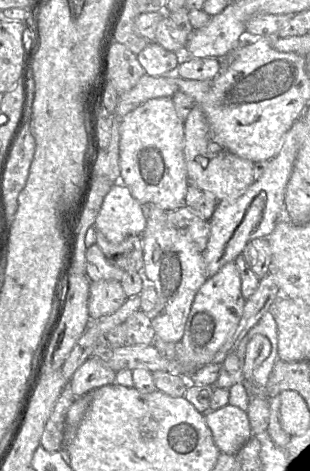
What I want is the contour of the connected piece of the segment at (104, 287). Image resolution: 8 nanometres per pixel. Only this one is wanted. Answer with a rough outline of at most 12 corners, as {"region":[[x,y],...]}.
{"region":[[120,281],[91,282],[91,320],[115,313],[127,296]]}

